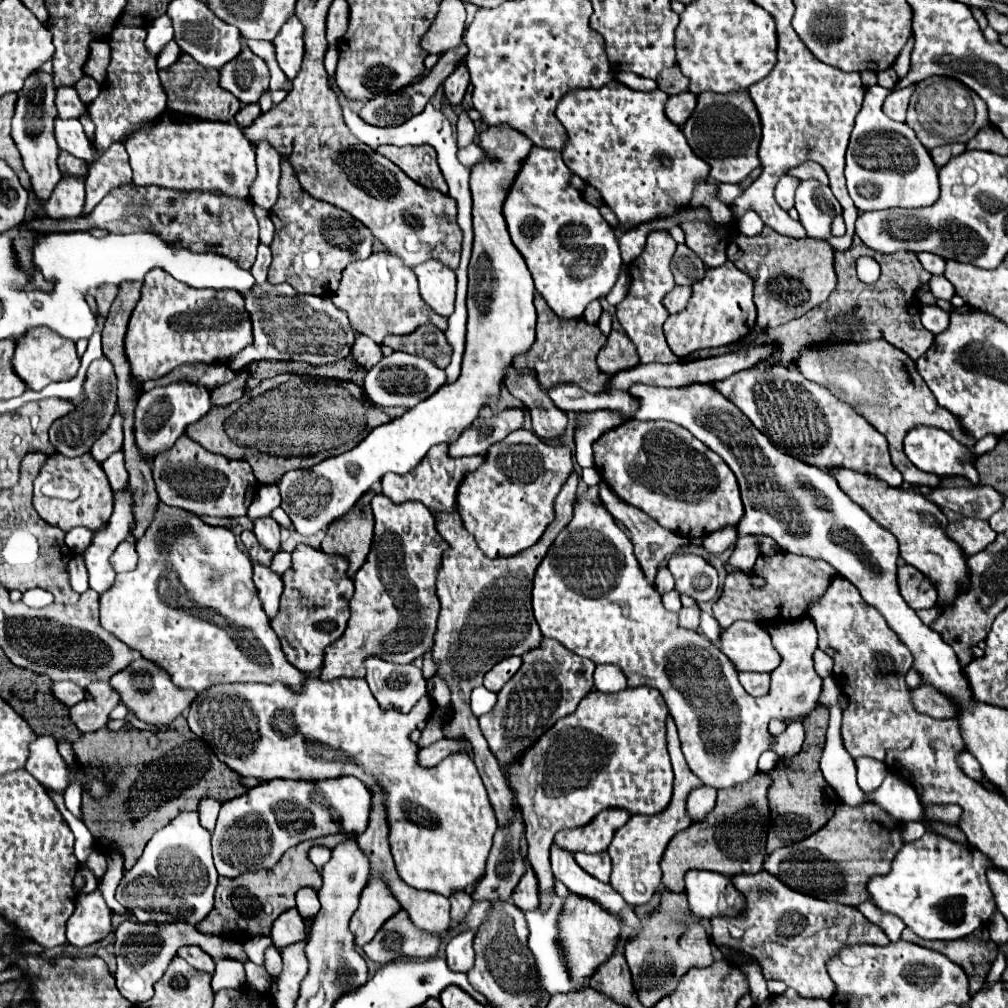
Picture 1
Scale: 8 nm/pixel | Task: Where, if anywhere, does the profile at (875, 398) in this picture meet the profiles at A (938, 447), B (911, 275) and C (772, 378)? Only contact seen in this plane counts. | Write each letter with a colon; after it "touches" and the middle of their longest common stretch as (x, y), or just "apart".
A: touches (934, 427)
B: touches (857, 342)
C: touches (858, 413)

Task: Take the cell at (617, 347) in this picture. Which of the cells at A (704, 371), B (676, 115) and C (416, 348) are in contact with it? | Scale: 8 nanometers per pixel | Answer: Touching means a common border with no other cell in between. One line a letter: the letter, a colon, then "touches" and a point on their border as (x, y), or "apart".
A: touches (625, 369)
B: apart
C: apart

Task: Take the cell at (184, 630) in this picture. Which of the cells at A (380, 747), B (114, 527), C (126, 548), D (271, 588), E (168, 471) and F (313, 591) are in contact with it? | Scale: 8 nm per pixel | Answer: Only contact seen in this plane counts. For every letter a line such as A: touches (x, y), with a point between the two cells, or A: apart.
A: touches (258, 682)
B: touches (110, 586)
C: touches (137, 560)
D: touches (258, 594)
E: touches (181, 508)
F: touches (283, 651)

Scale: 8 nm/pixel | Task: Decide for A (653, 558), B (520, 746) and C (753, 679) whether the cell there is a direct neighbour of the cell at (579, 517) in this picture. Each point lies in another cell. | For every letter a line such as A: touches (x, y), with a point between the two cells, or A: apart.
A: touches (637, 559)
B: touches (569, 649)
C: touches (749, 693)

